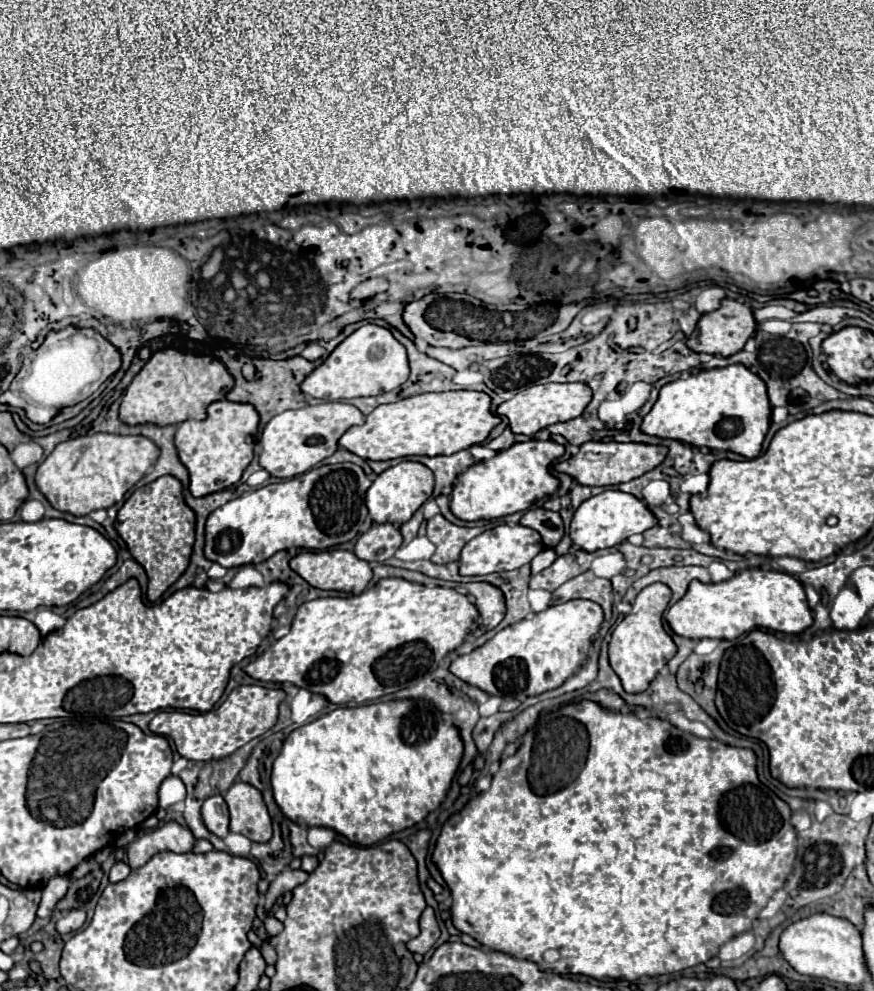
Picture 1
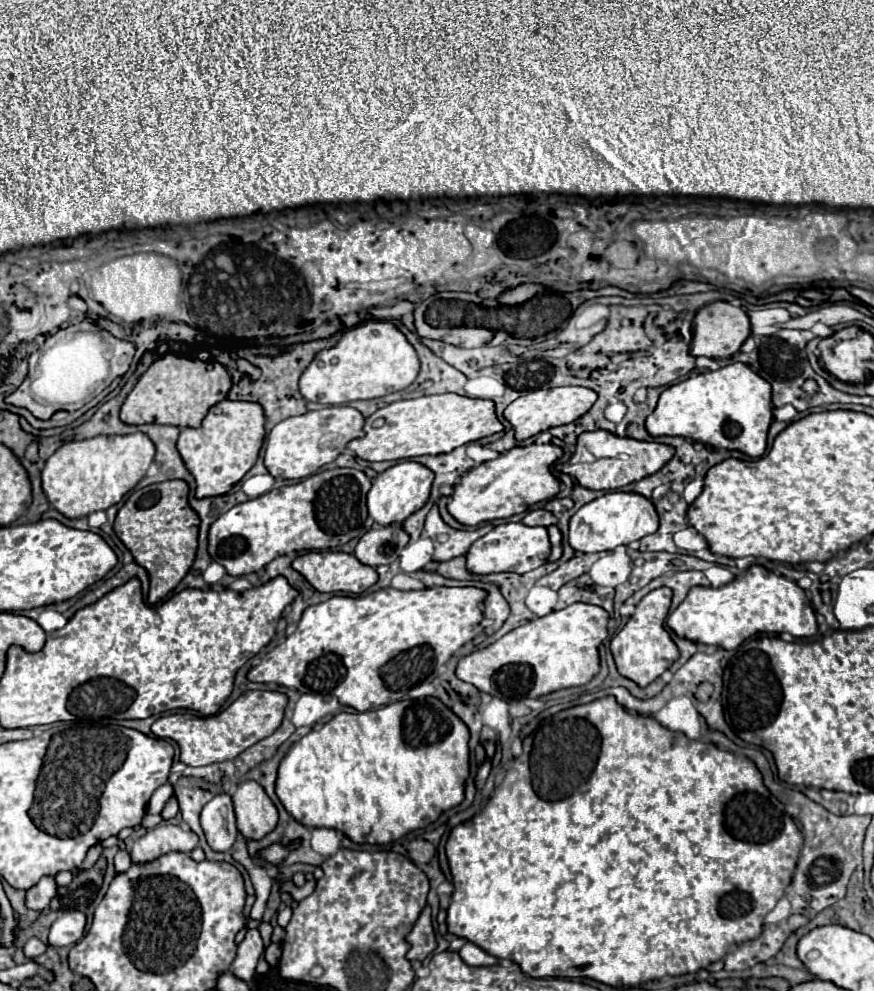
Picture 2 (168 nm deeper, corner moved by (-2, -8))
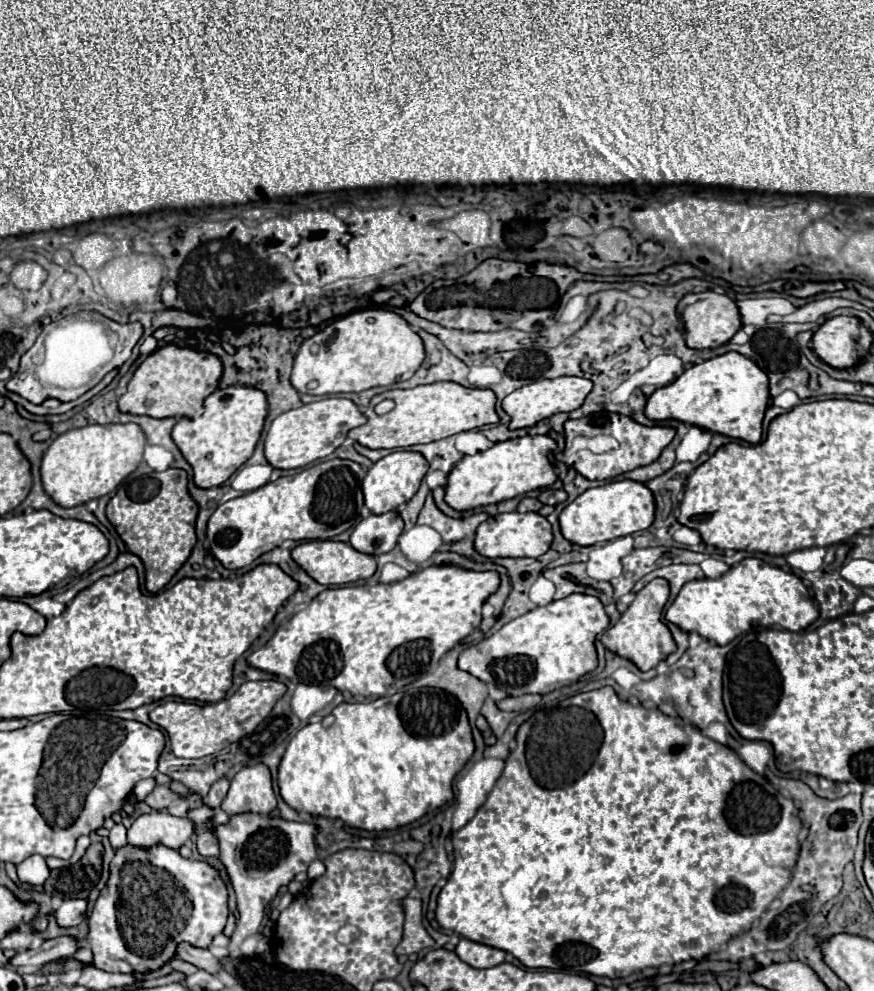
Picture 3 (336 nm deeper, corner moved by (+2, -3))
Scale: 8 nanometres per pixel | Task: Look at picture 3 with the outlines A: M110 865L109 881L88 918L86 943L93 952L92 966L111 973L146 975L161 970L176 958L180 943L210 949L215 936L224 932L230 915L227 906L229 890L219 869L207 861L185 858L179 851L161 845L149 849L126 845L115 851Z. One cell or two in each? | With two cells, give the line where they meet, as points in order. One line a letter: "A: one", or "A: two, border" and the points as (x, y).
A: one

